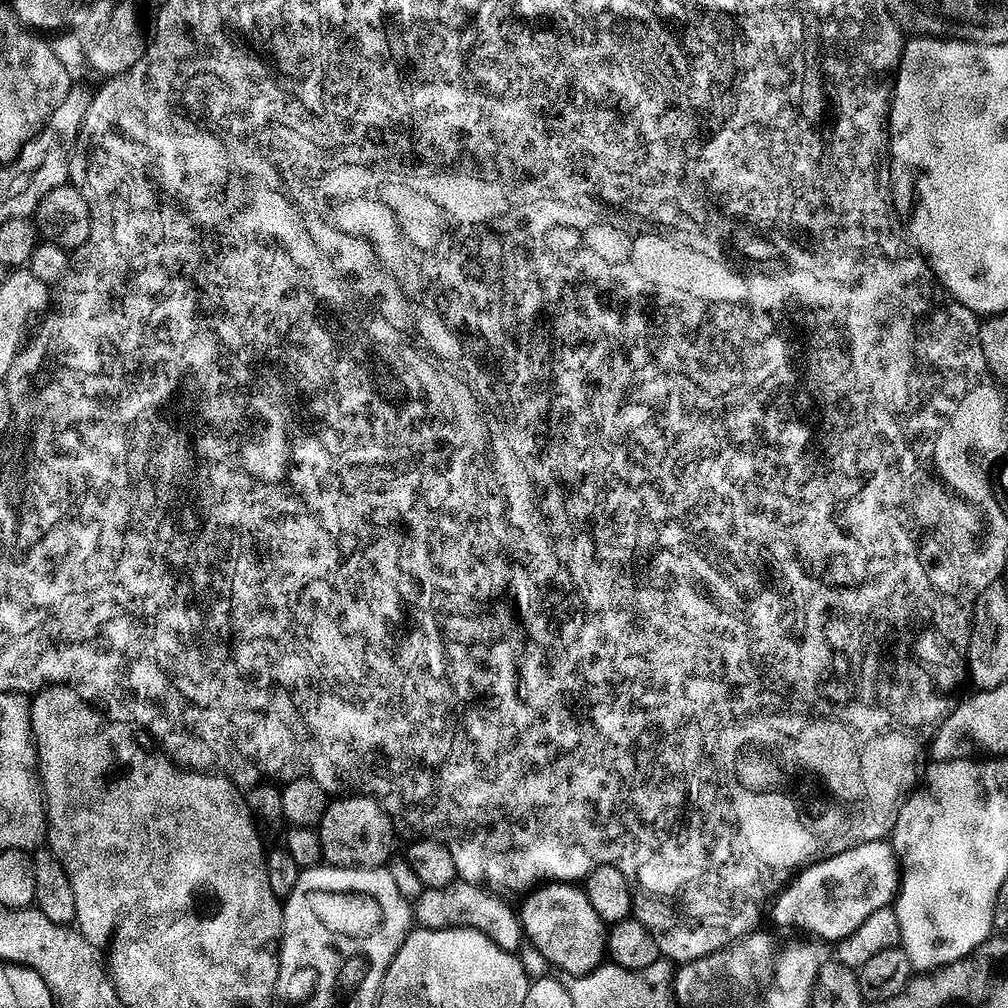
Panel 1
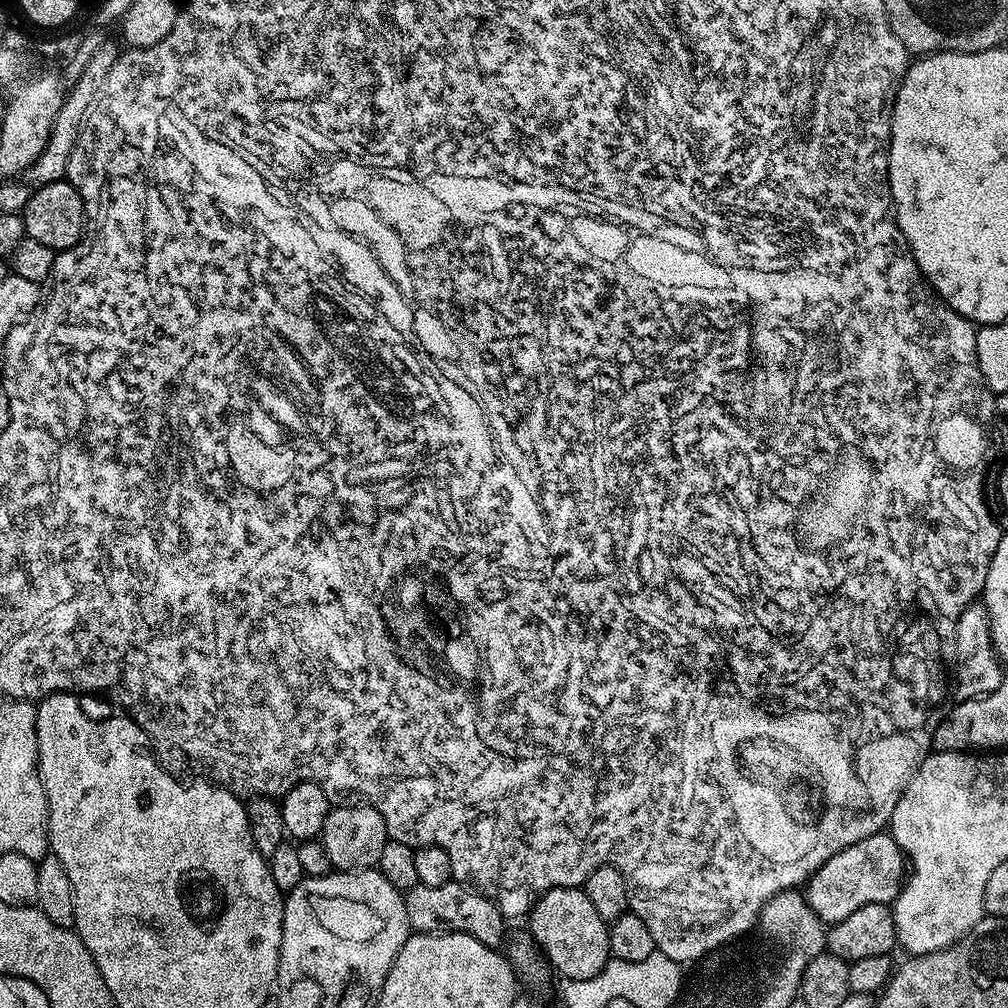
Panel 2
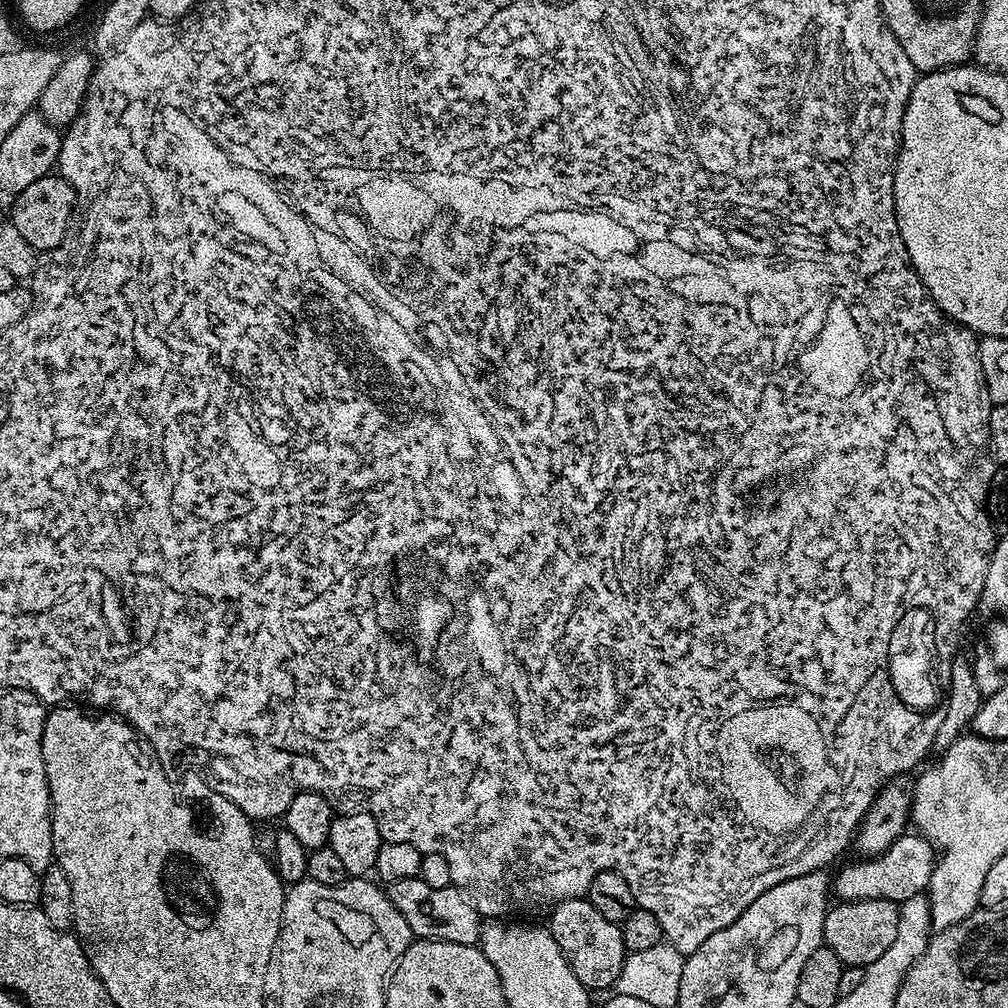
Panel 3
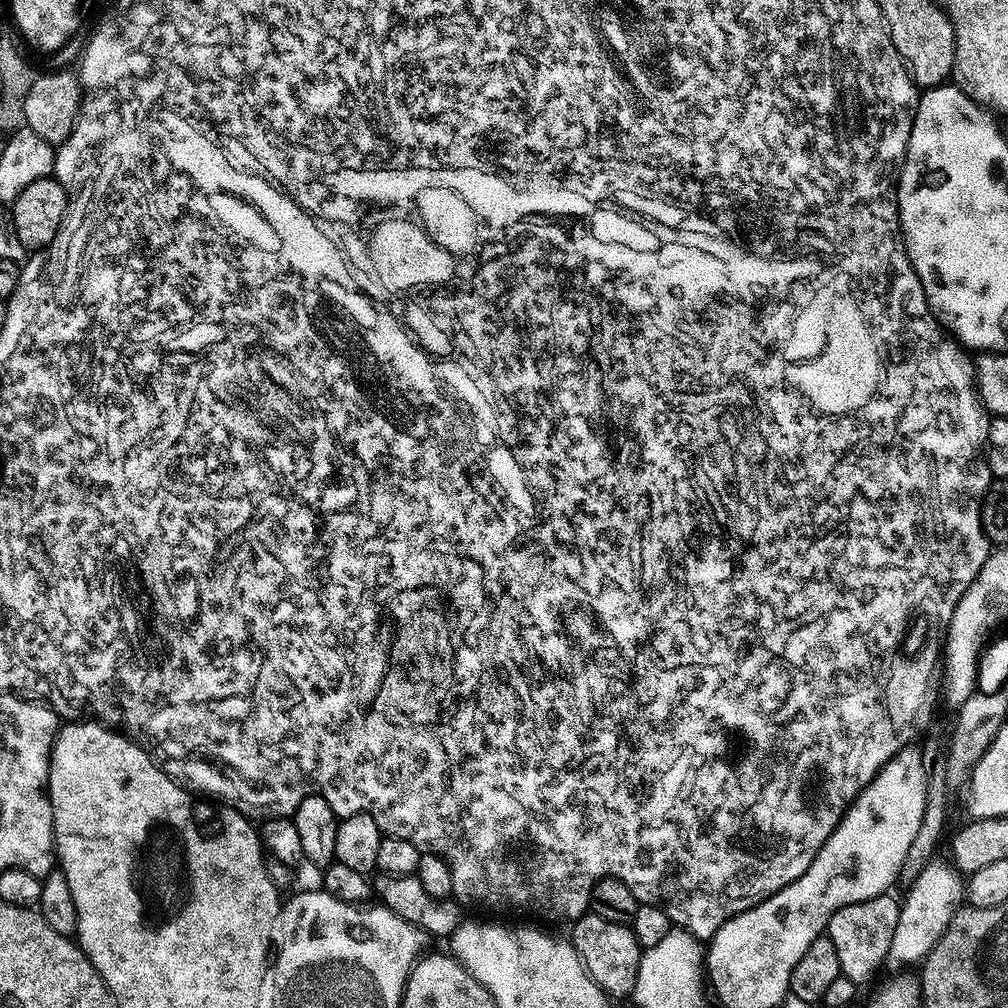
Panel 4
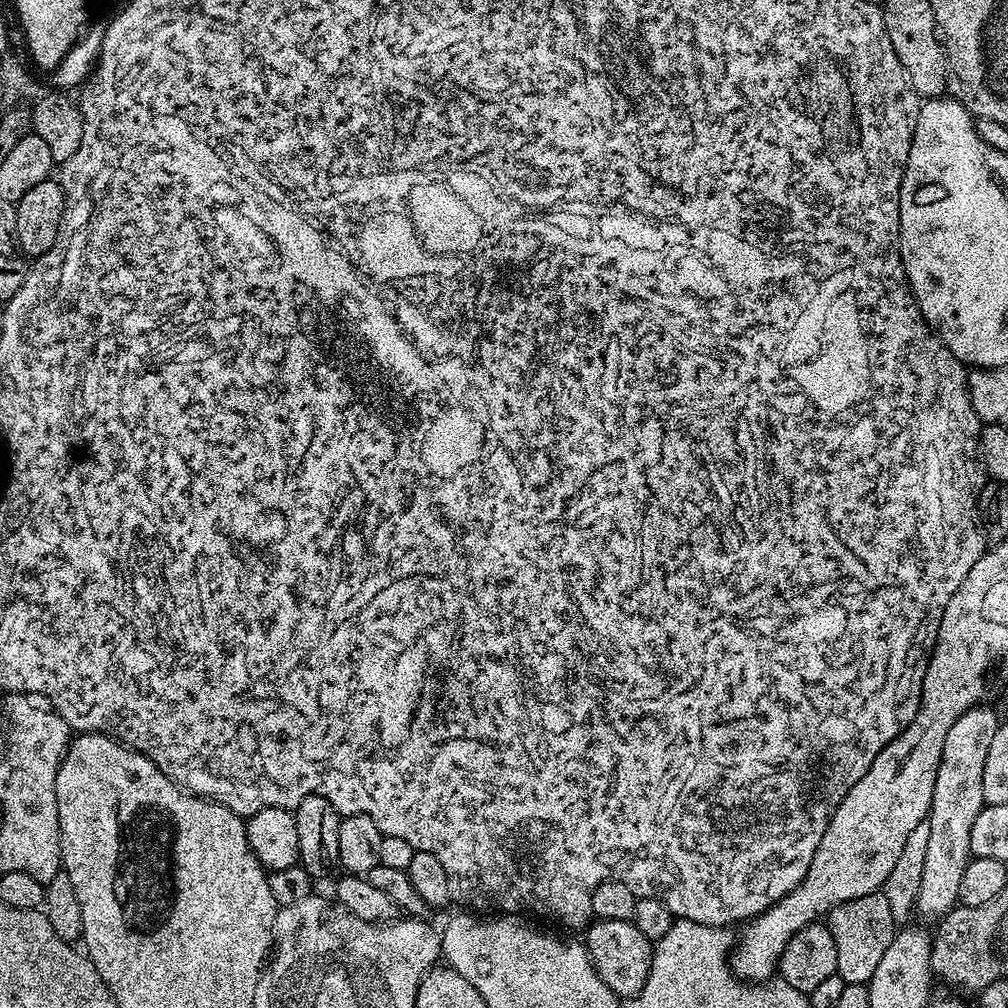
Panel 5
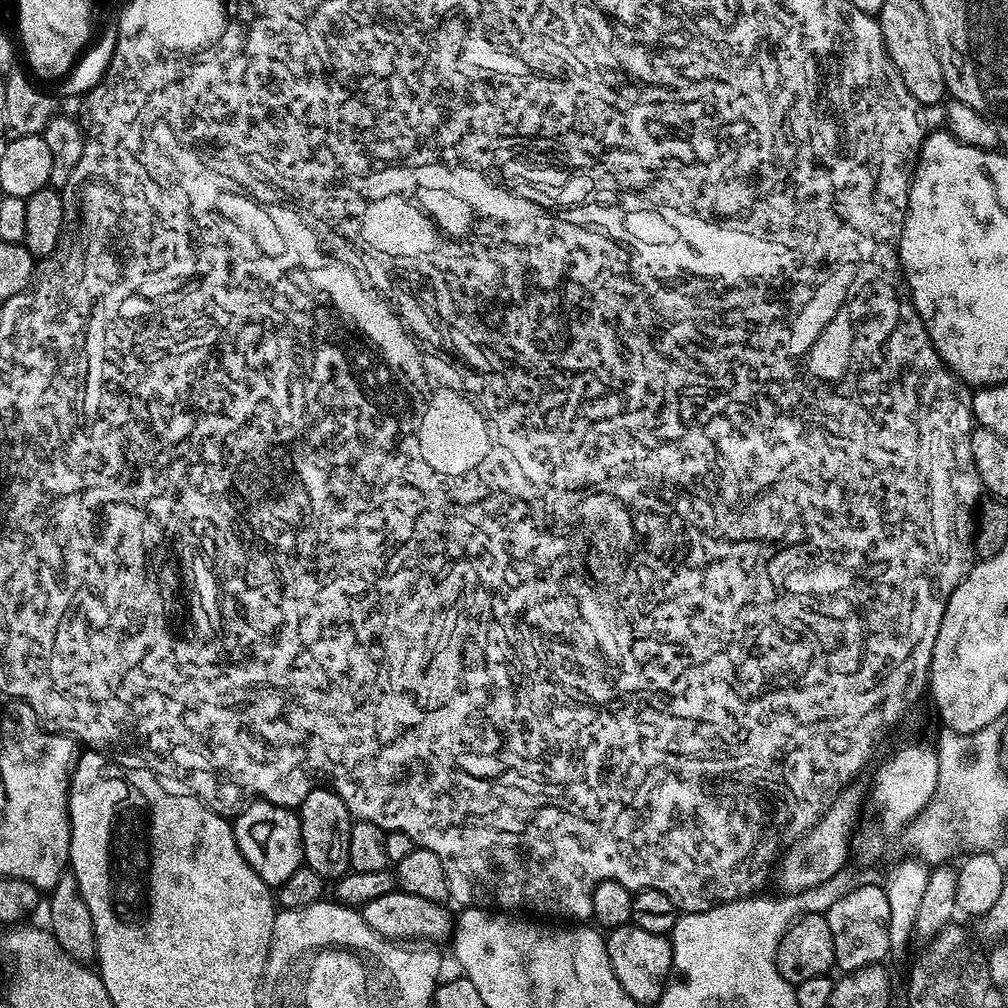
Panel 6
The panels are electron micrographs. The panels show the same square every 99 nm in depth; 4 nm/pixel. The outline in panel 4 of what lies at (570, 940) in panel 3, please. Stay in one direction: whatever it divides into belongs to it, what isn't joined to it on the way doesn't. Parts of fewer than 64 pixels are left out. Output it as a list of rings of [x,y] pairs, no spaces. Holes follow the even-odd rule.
[[[590,910],[579,916],[571,925],[570,939],[574,950],[580,955],[585,970],[592,981],[609,997],[631,997],[634,982],[638,978],[638,966],[642,949],[638,938],[634,938],[631,927],[618,922],[606,922]]]

